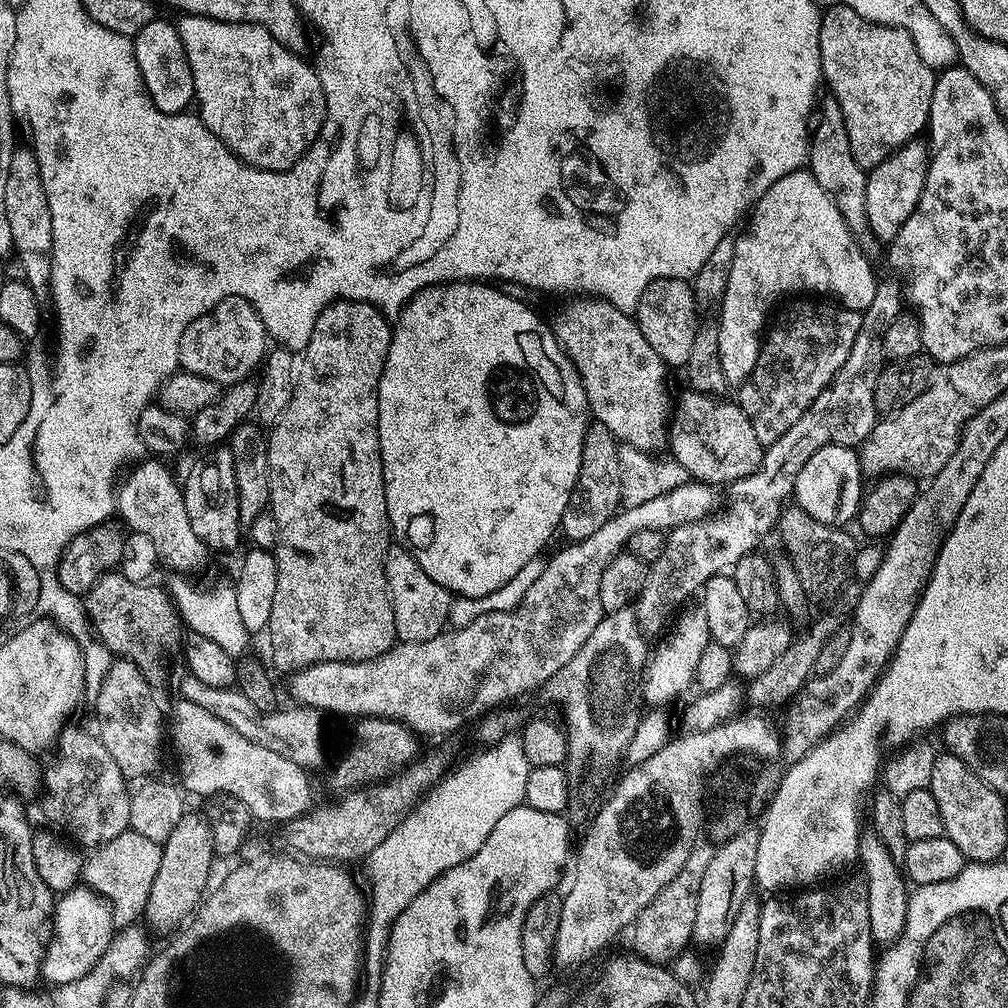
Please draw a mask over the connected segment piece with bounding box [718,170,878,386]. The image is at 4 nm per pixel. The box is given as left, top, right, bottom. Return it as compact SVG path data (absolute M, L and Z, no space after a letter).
M811 171L791 172L786 174L786 178L778 178L778 182L774 182L774 186L770 186L770 190L766 190L766 194L762 194L762 198L751 209L751 216L748 232L735 237L736 257L730 266L724 300L718 306L718 358L722 358L722 370L729 386L743 384L754 370L760 353L761 336L769 319L768 311L779 296L788 296L791 292L815 294L820 298L831 298L835 303L862 314L874 299L878 283L878 276L872 273L867 261L869 259L856 243L856 237L850 234L842 214L826 190L818 186Z

